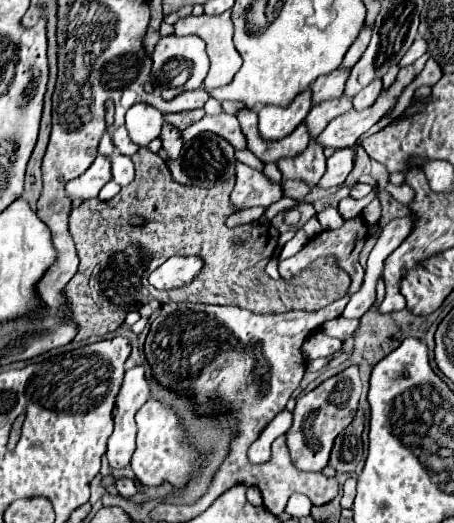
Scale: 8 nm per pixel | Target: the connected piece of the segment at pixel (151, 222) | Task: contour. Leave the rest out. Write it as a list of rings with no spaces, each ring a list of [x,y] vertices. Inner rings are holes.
[[[141,147],[131,161],[135,165],[135,179],[113,199],[83,201],[69,215],[71,235],[81,263],[61,293],[61,311],[79,327],[73,341],[113,333],[123,325],[129,311],[149,301],[159,301],[161,305],[213,303],[235,305],[253,313],[283,313],[291,309],[317,311],[347,293],[349,277],[333,259],[319,259],[307,273],[289,281],[275,281],[263,271],[269,255],[275,251],[279,231],[273,227],[271,233],[269,225],[225,227],[227,215],[233,213],[229,193],[235,176],[211,189],[183,187],[177,185],[165,161],[157,153],[151,153],[149,147]],[[133,215],[141,215],[145,223],[141,227],[133,225]],[[237,239],[241,239],[241,243],[237,243]],[[173,255],[199,255],[205,261],[205,269],[183,289],[159,291],[149,285],[147,277]]]

